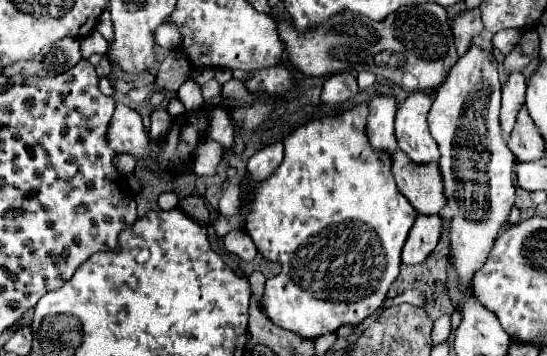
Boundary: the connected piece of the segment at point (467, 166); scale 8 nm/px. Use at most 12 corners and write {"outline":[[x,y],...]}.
{"outline":[[493,53],[461,55],[431,135],[459,279],[507,225],[515,157]]}

